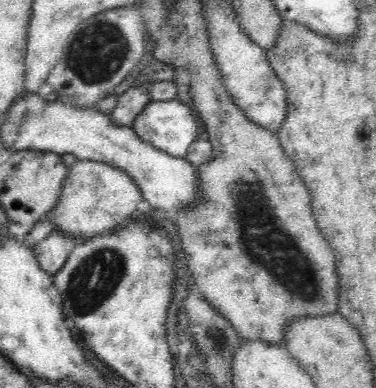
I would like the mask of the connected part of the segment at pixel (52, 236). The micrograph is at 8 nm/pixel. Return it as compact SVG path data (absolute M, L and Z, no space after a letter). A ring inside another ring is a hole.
M53 228L48 236L34 245L33 252L40 267L52 275L64 265L78 241L80 241L78 237L72 237L61 229Z

